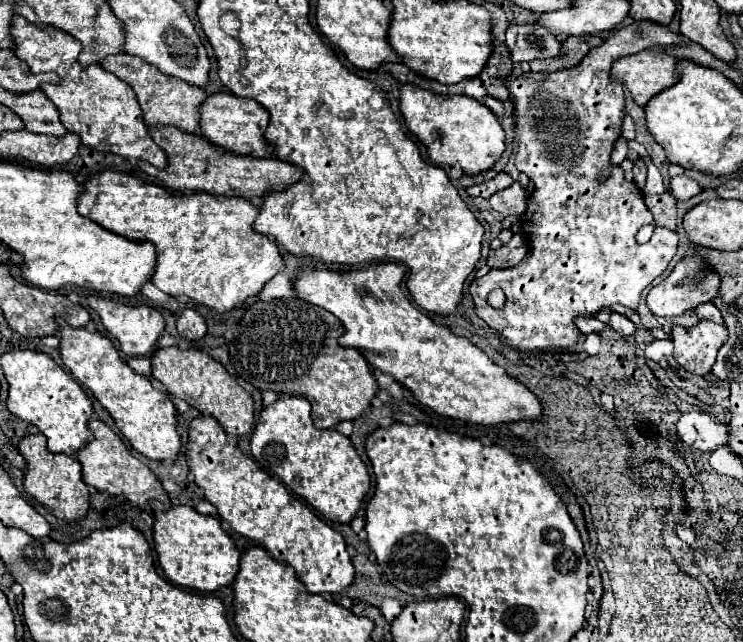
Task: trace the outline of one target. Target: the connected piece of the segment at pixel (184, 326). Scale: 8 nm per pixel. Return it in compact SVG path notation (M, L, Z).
M184 310L176 320L176 328L186 340L200 340L206 334L206 322L196 310Z

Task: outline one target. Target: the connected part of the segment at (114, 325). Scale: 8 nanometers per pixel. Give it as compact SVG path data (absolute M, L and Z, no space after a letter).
M86 296L88 306L98 312L104 328L118 340L120 350L132 358L132 356L146 356L154 350L158 336L164 330L164 318L162 314L146 304L138 304L138 306L130 306L130 304L122 304L116 300L108 300L108 298L100 298L100 296Z

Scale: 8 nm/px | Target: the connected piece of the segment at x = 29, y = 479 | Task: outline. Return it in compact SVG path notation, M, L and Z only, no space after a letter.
M44 434L24 436L22 442L18 444L18 450L28 464L28 472L24 476L24 492L36 502L48 506L56 518L62 518L70 524L82 520L90 508L90 492L88 486L82 482L78 460L66 454L48 452Z

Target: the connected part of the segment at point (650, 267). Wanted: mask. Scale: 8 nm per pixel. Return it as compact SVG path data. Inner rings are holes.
M632 22L622 30L614 30L612 36L600 46L592 48L586 58L570 70L554 74L520 74L508 76L508 90L514 98L516 116L516 168L536 184L528 210L522 216L522 228L528 244L532 246L530 258L522 260L514 268L490 270L486 276L476 278L470 284L470 296L474 300L476 314L496 332L500 332L512 348L518 350L548 350L548 348L570 348L578 340L578 328L574 326L576 316L594 316L604 306L622 304L636 310L644 288L648 288L668 268L678 248L678 234L660 226L654 226L650 242L638 244L636 234L644 224L654 224L654 216L644 204L644 196L634 182L624 178L620 166L612 168L606 182L598 182L598 174L610 166L610 152L614 142L620 138L620 126L624 118L624 92L622 84L610 76L612 62L622 56L642 52L650 46L678 44L680 34L670 32L668 26L654 22ZM494 288L502 288L506 304L496 310L488 304L488 294Z

